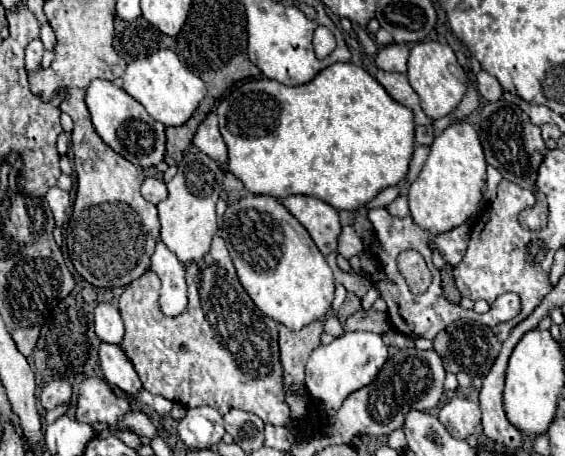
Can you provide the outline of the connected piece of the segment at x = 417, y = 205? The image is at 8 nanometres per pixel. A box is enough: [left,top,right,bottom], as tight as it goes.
[409,122,487,234]

